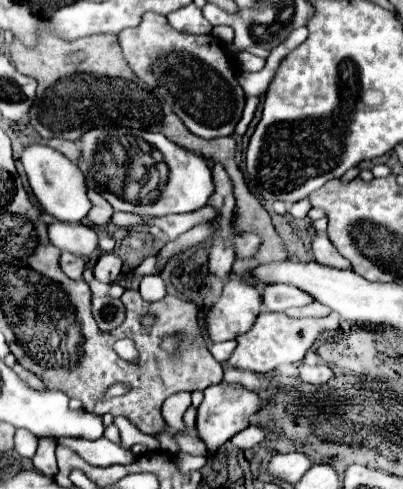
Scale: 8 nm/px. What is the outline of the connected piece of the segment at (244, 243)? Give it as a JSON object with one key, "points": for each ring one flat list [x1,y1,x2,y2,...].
{"points":[[234,234,232,248,238,258,252,258,260,248,260,236,256,234]]}

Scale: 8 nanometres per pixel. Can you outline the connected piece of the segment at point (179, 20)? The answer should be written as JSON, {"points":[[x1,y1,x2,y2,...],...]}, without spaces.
{"points":[[194,3,178,8,174,12,168,14,168,22,180,30,180,32,188,32,188,34,204,34,204,32,212,32,213,26,206,20]]}

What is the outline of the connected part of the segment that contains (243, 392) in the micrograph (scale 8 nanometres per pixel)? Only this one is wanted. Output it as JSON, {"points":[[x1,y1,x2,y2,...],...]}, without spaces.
{"points":[[220,382,220,384,212,384,204,390,204,402,198,408,198,420,196,420,196,430,198,436,206,442,208,452,216,454,216,450,230,440,234,434,242,432,248,424,250,424,250,416,256,414,260,408,264,408,268,404,268,398,264,394,256,394,240,384,228,384,228,382]]}

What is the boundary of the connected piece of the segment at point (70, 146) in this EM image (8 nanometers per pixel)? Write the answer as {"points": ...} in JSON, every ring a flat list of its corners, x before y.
{"points":[[50,140,48,146,64,152,64,156,68,156,70,160,78,160,80,158,80,146,76,146,76,142,66,142,66,140]]}

